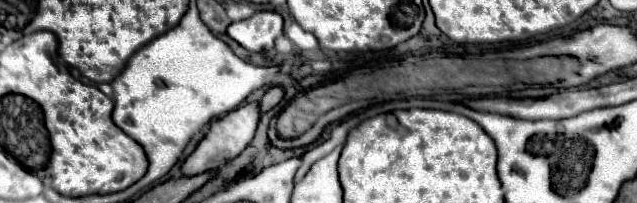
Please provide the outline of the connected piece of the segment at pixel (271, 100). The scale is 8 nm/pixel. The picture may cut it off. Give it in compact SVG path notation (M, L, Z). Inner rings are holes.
M281 87L269 89L269 91L261 97L261 101L259 101L259 111L261 111L261 113L267 113L267 111L273 109L281 99L283 99L283 89L281 89Z

